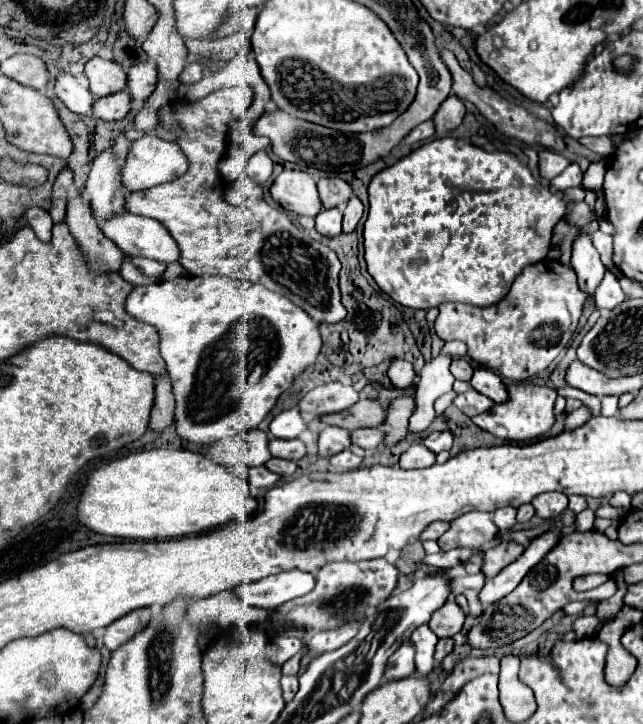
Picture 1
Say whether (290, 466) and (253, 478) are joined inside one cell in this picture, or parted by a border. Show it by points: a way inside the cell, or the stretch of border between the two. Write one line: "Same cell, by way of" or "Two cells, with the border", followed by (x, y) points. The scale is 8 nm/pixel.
Two cells, with the border (265, 466), (266, 469), (268, 469), (268, 471), (276, 473), (276, 475), (279, 475), (281, 478)

